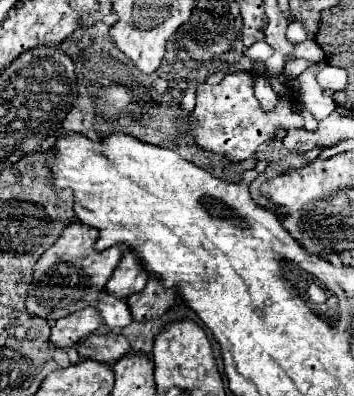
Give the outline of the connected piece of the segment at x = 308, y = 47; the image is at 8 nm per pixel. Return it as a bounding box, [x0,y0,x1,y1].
[288,40,324,62]

